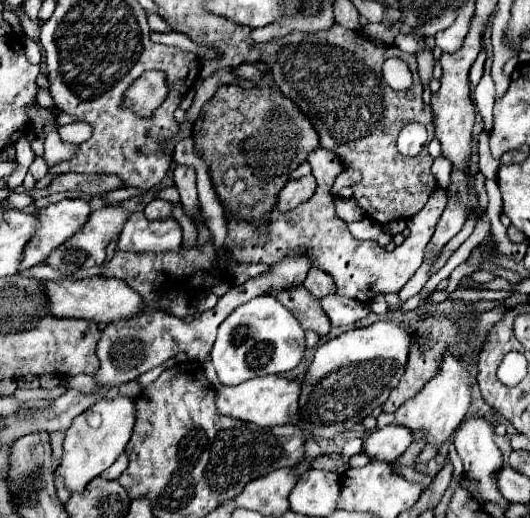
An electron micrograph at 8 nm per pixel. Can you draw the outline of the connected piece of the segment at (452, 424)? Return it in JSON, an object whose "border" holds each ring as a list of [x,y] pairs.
{"border":[[[446,353],[446,359],[442,363],[442,371],[438,377],[434,377],[420,393],[416,399],[404,403],[396,413],[380,413],[378,415],[378,427],[386,425],[402,425],[410,429],[412,433],[416,431],[426,431],[426,443],[432,443],[436,449],[440,449],[454,431],[460,427],[460,421],[464,419],[468,407],[470,407],[470,373],[468,373],[470,359],[464,355],[462,359],[452,357],[452,353]]]}

